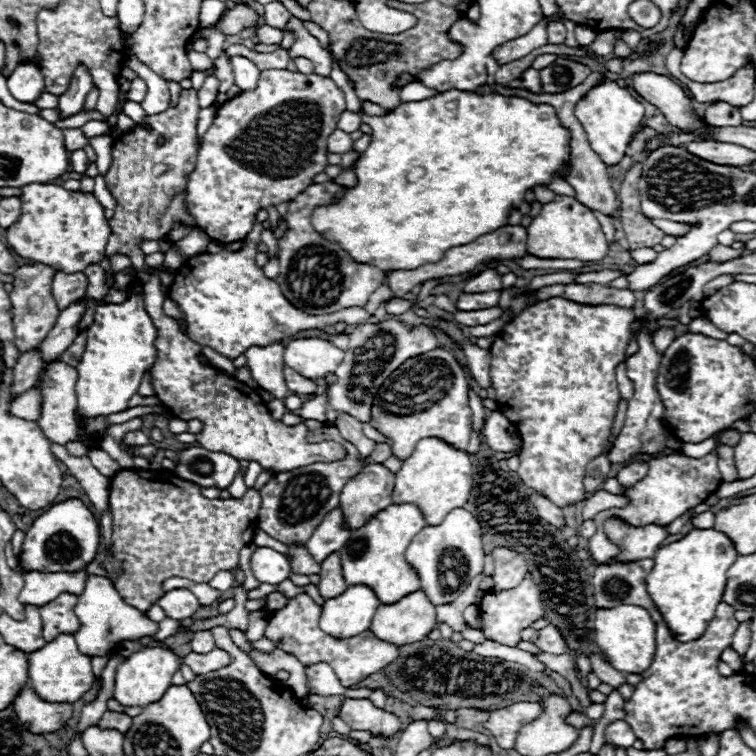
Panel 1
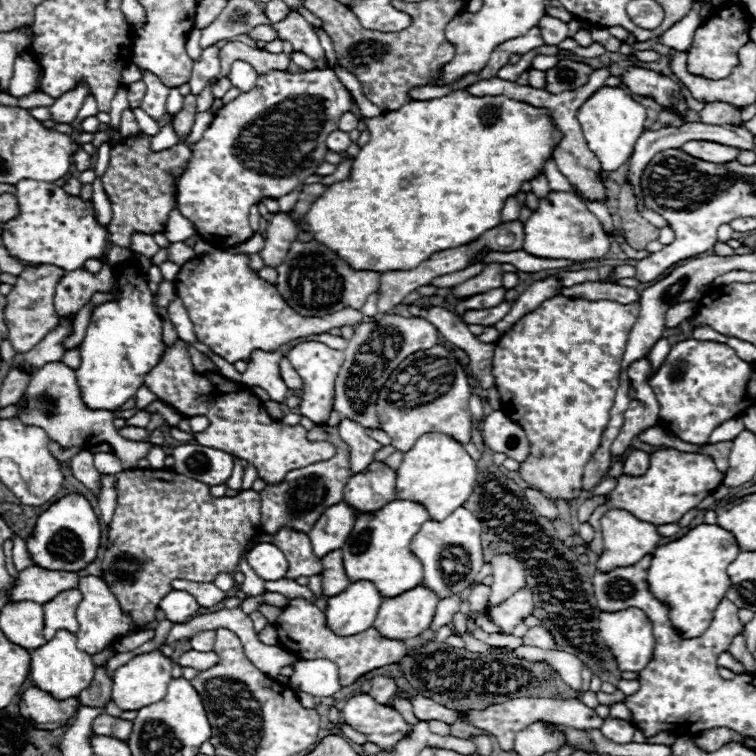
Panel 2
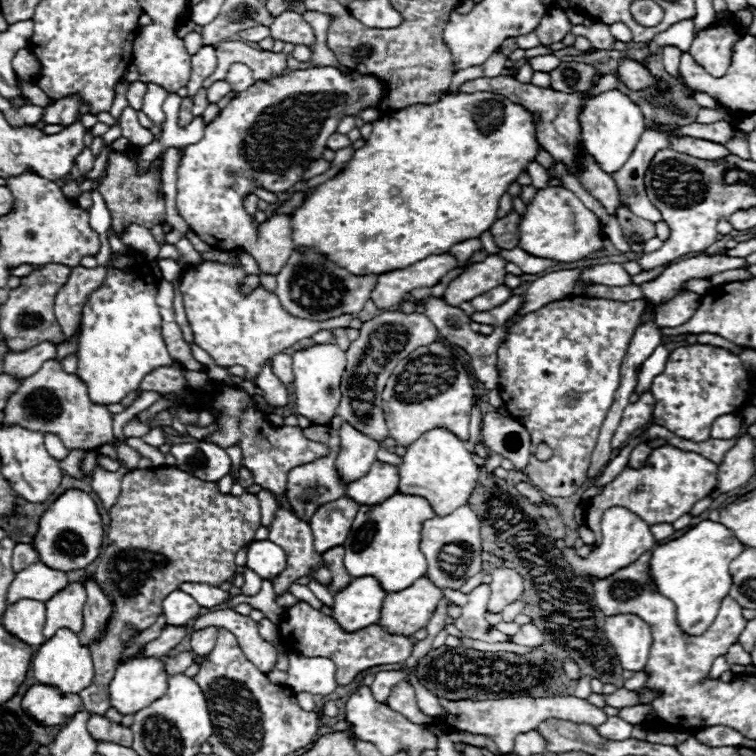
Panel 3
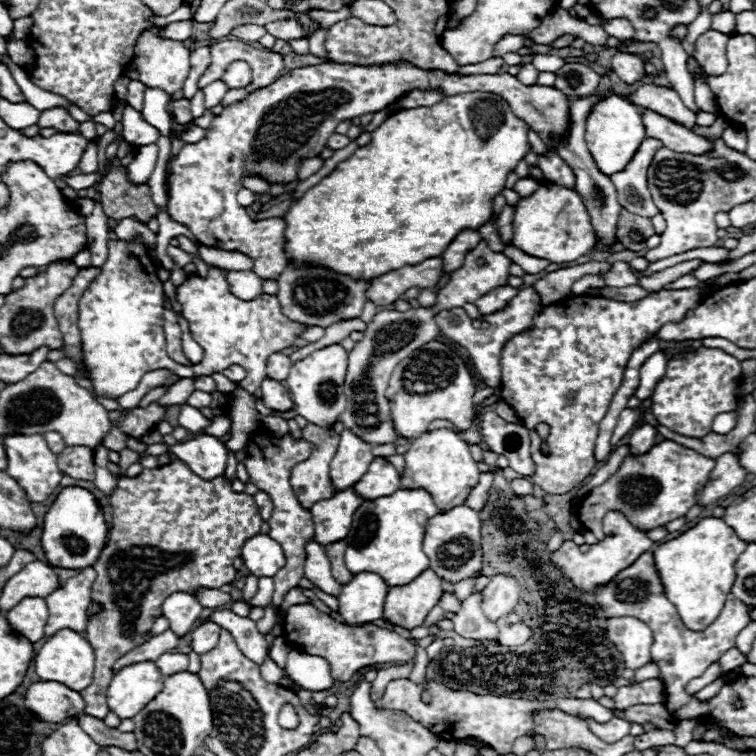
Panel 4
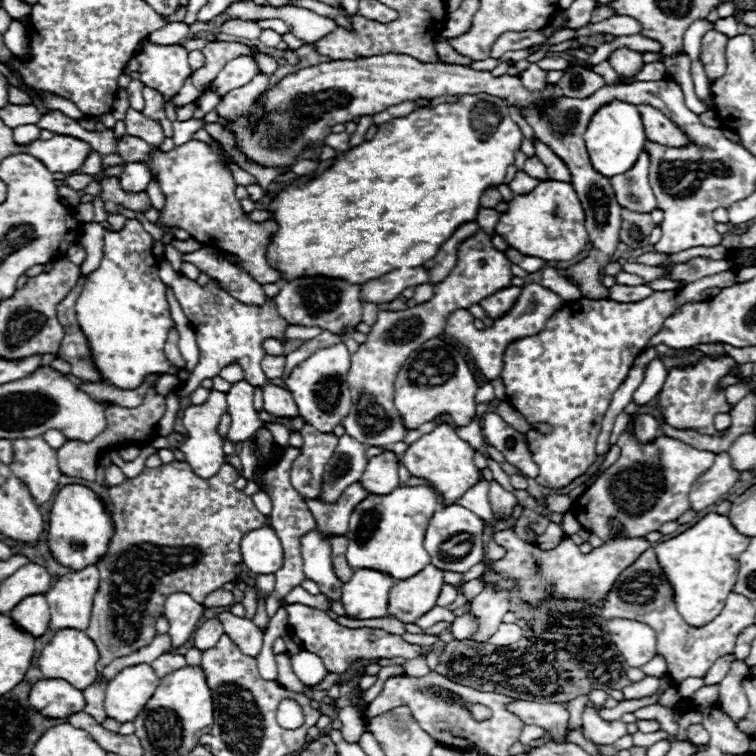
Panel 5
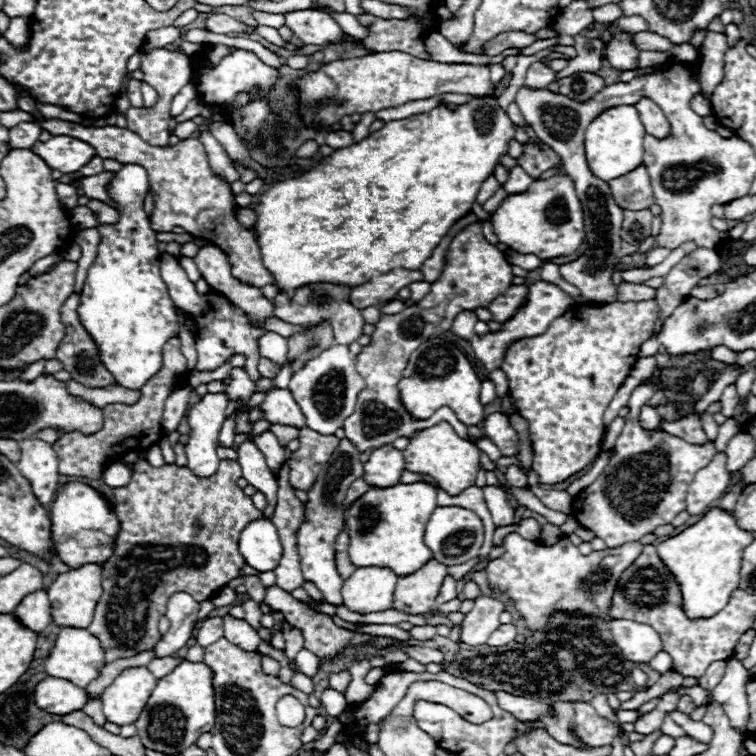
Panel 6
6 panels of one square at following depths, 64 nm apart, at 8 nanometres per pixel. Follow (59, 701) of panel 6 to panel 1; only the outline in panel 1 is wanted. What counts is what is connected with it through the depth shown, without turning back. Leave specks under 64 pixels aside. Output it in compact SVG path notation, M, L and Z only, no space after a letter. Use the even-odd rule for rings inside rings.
M24 688L14 700L18 720L34 734L46 734L60 730L72 718L72 704L54 704L38 696L36 690Z

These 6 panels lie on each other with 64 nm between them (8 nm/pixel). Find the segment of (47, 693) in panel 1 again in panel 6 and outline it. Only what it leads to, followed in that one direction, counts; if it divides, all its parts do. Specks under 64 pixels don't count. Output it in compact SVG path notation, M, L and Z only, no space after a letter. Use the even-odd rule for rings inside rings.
M62 628L56 646L46 660L46 672L86 688L106 666L106 654L96 636L86 628Z

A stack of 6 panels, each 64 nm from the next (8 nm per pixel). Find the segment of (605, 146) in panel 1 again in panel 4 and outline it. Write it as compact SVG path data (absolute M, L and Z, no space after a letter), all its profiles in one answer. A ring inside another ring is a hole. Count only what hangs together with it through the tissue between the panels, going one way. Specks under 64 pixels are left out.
M616 94L598 102L586 120L586 146L598 170L602 170L602 174L606 176L624 170L624 166L634 158L638 146L642 144L642 138L646 138L646 134L644 134L642 114L638 112L638 106L630 104L628 100Z

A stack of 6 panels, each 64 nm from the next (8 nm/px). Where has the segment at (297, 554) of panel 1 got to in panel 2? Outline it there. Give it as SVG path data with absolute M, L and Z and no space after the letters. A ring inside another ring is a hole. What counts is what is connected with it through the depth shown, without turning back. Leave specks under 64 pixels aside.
M284 526L276 534L272 534L272 540L290 562L286 580L296 580L300 576L314 576L322 572L322 560L314 556L308 534Z

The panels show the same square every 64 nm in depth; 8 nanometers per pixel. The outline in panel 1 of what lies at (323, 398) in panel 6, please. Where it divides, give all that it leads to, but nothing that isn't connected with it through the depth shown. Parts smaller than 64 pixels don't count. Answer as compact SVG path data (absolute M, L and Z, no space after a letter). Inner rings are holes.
M322 338L292 340L284 352L284 362L304 378L316 382L322 392L326 388L324 376L328 372L336 372L342 360L344 352Z

